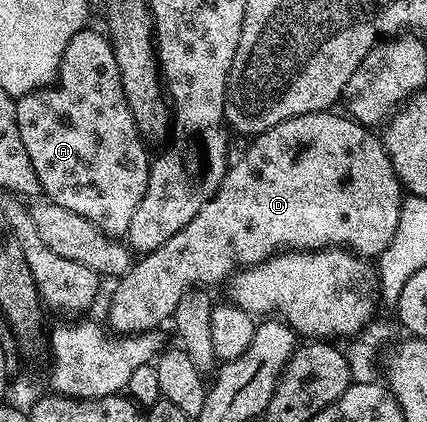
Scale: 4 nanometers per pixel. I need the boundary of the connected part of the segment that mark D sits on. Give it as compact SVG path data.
M325 110L311 112L310 114L298 114L294 118L286 118L282 122L278 122L278 126L270 126L270 130L259 132L257 136L251 137L249 144L252 145L237 160L235 157L231 161L228 172L224 175L222 186L214 194L214 198L210 202L206 202L206 206L202 206L202 210L198 210L198 214L194 214L194 218L190 218L190 222L186 222L186 226L182 226L182 230L178 230L178 234L174 234L174 238L162 242L162 246L158 246L158 250L143 253L133 263L132 269L115 281L116 289L113 290L112 297L108 300L107 327L111 331L113 328L116 331L113 333L116 334L135 334L159 329L161 327L159 324L163 320L164 323L171 321L178 302L182 302L182 298L193 286L208 286L204 284L220 283L220 285L223 285L225 281L235 276L237 272L245 268L253 268L256 264L270 259L271 256L276 255L278 252L289 250L314 252L325 248L343 248L351 250L361 258L379 258L386 250L386 246L390 246L390 242L394 238L394 230L398 230L402 185L400 179L396 177L396 171L390 162L390 158L386 154L383 139L377 133L375 136L372 132L375 131L371 127L362 125L347 115L341 114L339 116L336 110Z

